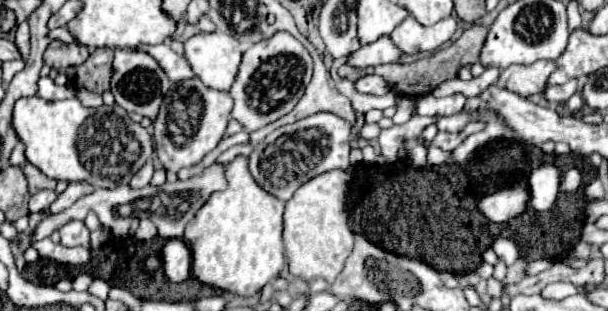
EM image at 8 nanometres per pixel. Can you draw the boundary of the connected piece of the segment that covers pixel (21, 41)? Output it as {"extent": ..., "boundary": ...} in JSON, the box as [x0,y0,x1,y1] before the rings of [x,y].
{"extent":[16,20,30,58],"boundary":[[[24,20],[22,24],[18,24],[16,28],[16,46],[20,48],[22,56],[28,58],[28,50],[30,50],[30,32],[28,32],[28,20]]]}

